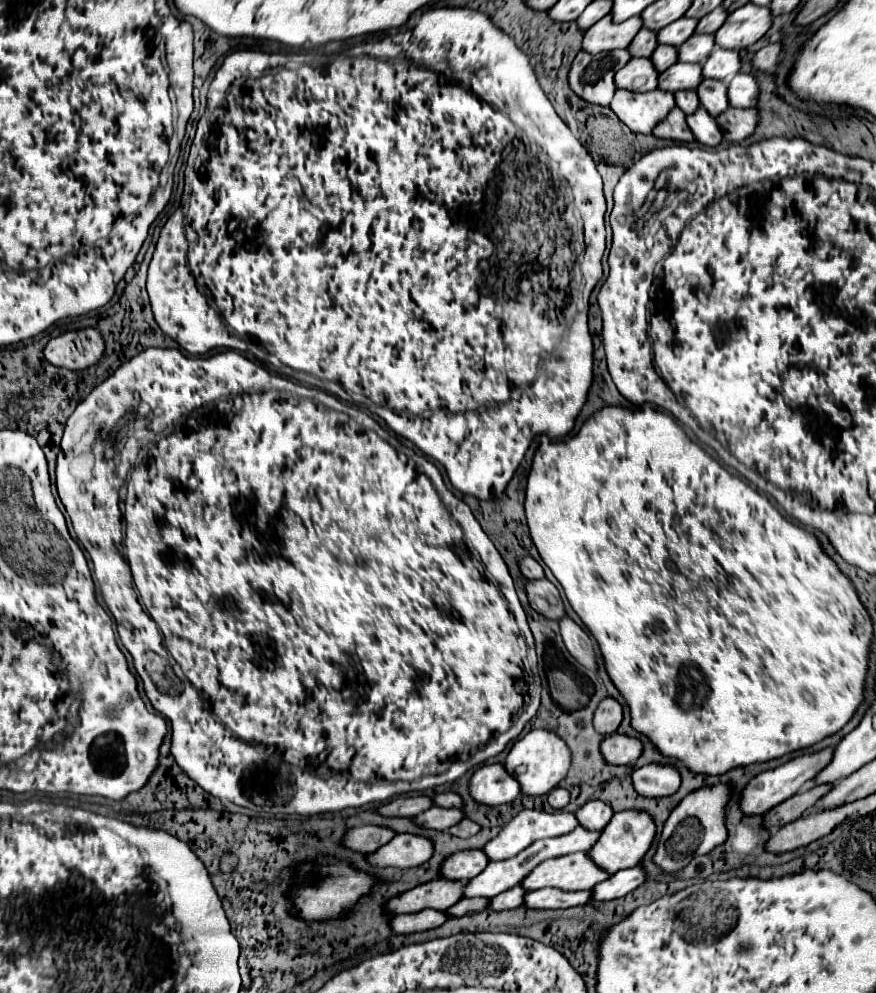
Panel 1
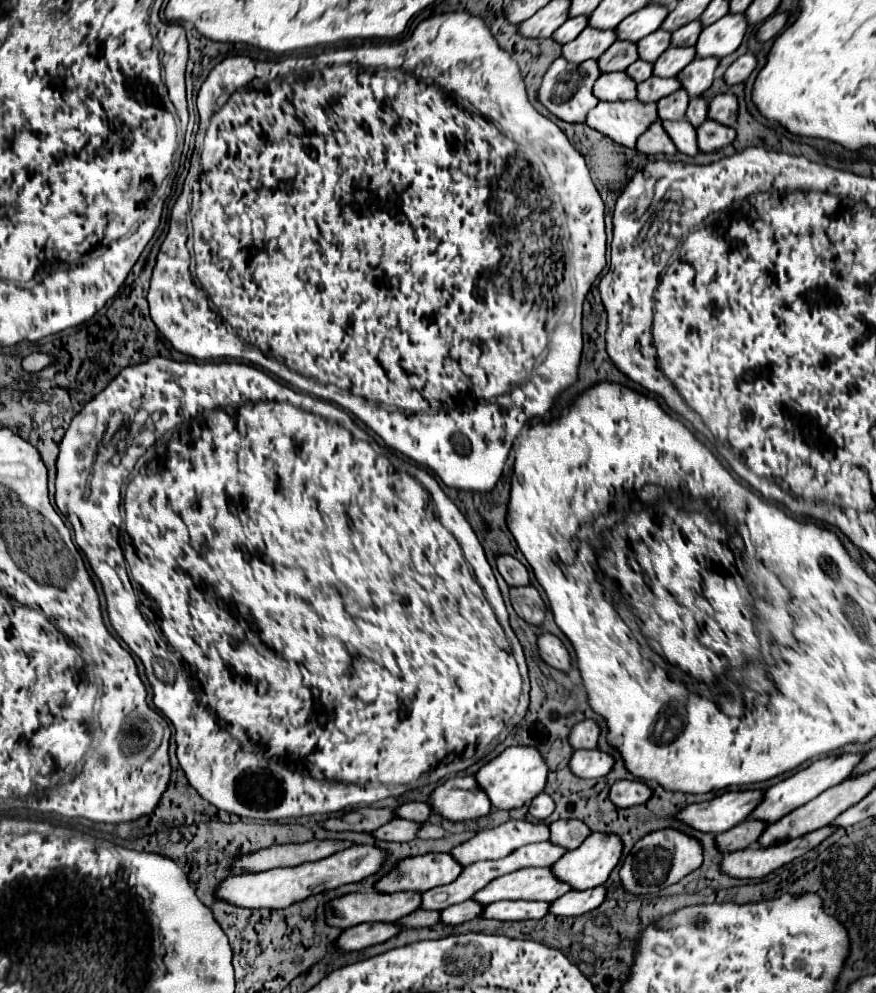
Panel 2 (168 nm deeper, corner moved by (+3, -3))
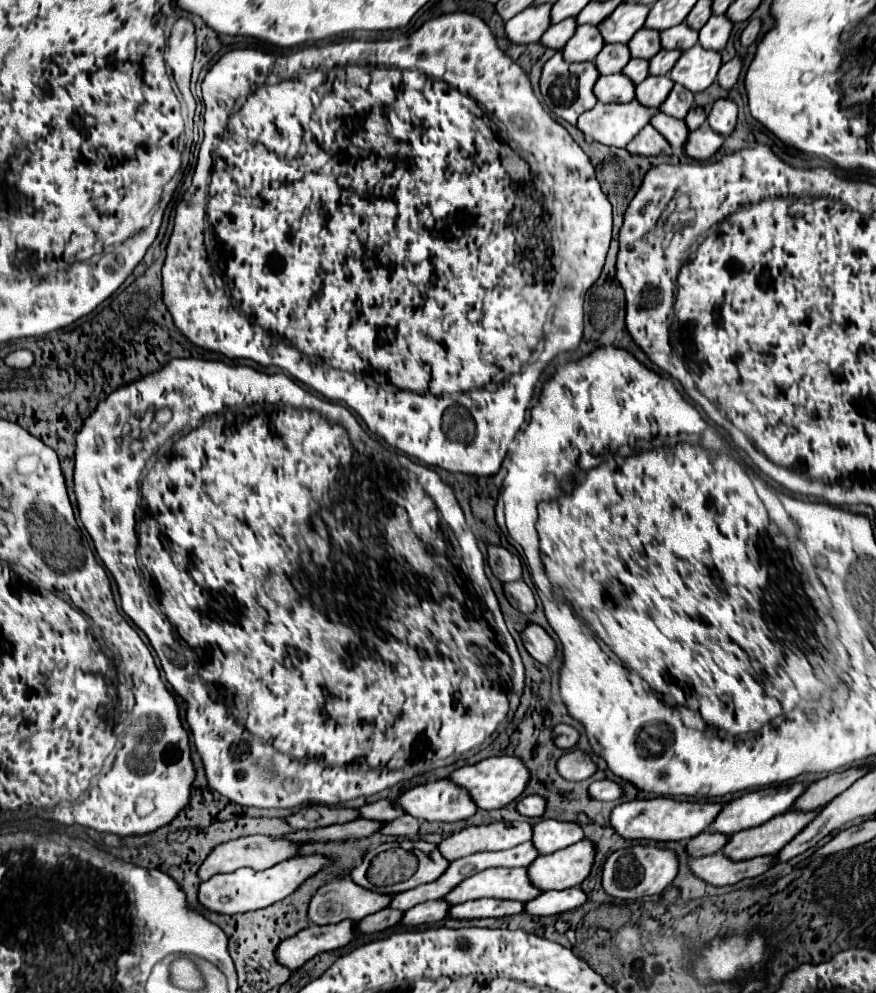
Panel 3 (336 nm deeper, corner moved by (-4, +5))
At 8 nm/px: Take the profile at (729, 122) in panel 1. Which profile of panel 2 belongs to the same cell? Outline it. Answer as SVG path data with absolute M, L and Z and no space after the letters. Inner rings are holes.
M705 120L701 128L697 128L697 146L699 152L715 152L723 146L729 146L735 140L735 130L717 124L715 120Z

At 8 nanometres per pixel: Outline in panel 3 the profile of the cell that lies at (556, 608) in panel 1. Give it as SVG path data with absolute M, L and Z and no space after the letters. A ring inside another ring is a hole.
M510 582L510 584L504 584L504 592L506 592L506 598L508 602L524 612L524 614L532 614L536 610L536 598L534 598L534 592L532 588L526 584L526 582Z

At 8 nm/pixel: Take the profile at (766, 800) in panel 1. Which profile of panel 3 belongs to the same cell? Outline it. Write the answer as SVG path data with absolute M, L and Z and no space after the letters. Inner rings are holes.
M658 796L650 800L632 800L618 804L612 810L610 824L620 836L632 840L662 840L662 842L686 840L708 830L708 824L712 824L712 820L720 814L720 808L724 806L726 802L690 802L690 800L678 802L666 796Z

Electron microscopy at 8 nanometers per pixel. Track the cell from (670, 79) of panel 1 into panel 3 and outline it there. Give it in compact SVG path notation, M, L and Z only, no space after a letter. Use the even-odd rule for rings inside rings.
M648 76L636 86L636 100L644 106L658 108L666 100L672 86L674 84L672 80L668 80L668 76Z

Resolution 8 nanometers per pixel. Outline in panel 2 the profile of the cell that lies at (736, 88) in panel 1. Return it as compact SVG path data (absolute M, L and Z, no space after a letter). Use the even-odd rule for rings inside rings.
M731 92L715 96L709 104L709 118L719 122L719 124L725 124L725 126L735 126L735 122L737 122L737 98Z

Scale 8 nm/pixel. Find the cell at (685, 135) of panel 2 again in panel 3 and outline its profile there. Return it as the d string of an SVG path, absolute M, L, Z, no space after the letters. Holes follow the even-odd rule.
M658 112L650 124L672 144L672 148L680 148L684 150L684 144L686 144L686 138L688 138L688 126L684 124L684 120L676 120L672 116L666 116L662 112Z

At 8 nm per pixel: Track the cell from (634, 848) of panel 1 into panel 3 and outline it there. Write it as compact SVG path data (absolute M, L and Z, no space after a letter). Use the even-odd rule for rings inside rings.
M580 840L564 850L540 856L528 866L528 874L540 890L564 890L580 886L590 876L592 860L596 860L596 848L588 840Z

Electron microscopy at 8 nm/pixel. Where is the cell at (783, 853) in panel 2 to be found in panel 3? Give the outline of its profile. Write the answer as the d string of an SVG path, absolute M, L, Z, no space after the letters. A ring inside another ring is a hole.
M712 854L704 858L694 858L690 862L690 868L696 876L706 880L708 884L714 886L726 886L726 884L736 884L744 878L754 878L778 864L776 854L770 856L756 856L752 860L728 860L728 856Z

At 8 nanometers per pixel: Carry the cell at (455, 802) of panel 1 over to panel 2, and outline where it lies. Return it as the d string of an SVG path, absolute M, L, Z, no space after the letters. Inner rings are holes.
M407 802L397 806L393 812L395 812L395 818L405 818L411 822L427 822L427 818L431 816L429 806L425 802Z

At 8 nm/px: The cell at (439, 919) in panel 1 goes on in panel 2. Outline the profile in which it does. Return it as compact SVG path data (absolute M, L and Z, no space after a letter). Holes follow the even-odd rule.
M369 922L369 924L357 924L341 932L337 938L335 946L341 952L353 952L353 950L363 950L373 944L381 944L395 936L399 930L395 924L383 924L383 922Z

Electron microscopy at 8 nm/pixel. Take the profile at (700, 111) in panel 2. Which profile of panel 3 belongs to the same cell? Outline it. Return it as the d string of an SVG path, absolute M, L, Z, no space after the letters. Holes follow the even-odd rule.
M694 106L694 108L690 108L690 112L688 112L688 116L684 120L686 120L690 130L696 130L706 122L706 116L708 114L706 114L706 110L702 106Z

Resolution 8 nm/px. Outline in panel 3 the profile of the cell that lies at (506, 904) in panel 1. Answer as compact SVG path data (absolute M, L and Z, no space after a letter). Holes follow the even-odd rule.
M436 900L436 902L424 902L420 906L410 908L410 912L404 916L402 924L408 926L418 926L418 924L426 924L426 922L440 922L448 916L450 912L450 904L446 904L446 900Z

